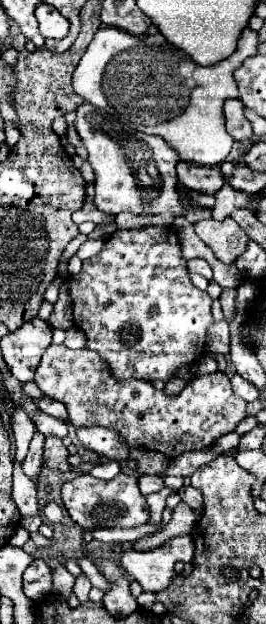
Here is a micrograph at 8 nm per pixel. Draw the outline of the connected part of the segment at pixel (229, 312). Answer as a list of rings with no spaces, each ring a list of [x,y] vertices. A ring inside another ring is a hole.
[[[224,289],[220,295],[220,303],[222,303],[222,311],[224,311],[224,319],[232,321],[236,311],[234,311],[234,303],[236,303],[236,289]]]

